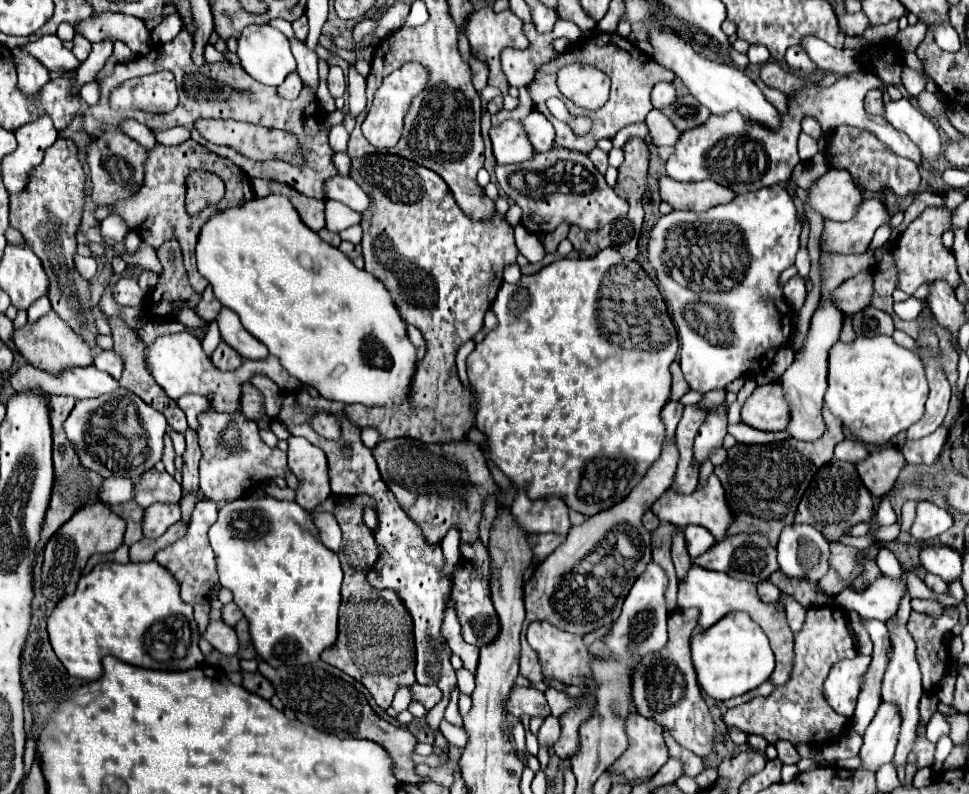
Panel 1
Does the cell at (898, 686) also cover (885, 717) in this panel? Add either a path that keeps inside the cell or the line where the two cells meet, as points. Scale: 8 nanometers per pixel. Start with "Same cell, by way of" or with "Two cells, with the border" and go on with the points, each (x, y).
Two cells, with the border (883, 702), (889, 703), (891, 706), (893, 706), (893, 708), (897, 710), (897, 716), (901, 719), (899, 739), (897, 740), (897, 747), (892, 762)

